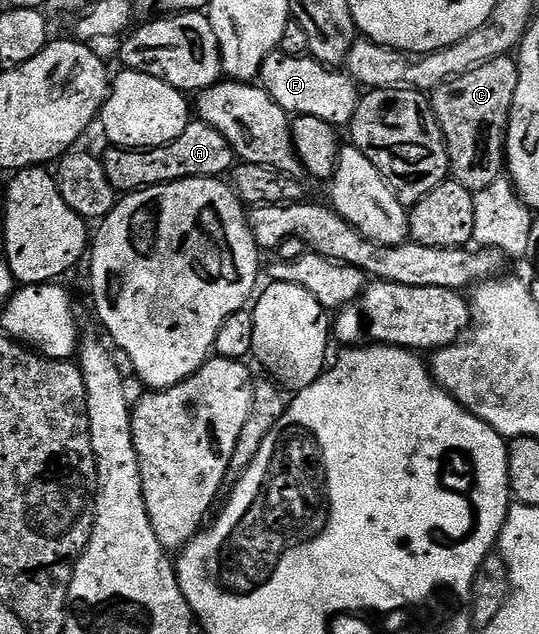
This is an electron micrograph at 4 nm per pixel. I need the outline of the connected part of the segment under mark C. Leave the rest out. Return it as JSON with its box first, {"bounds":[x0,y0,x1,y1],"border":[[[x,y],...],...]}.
{"bounds":[431,56,519,192],"border":[[[506,56],[504,58],[496,58],[487,64],[483,64],[479,68],[475,68],[475,72],[467,72],[467,76],[459,76],[452,78],[449,82],[443,83],[439,88],[435,88],[431,92],[431,105],[433,108],[433,115],[437,117],[439,128],[445,137],[445,147],[449,153],[449,168],[451,171],[452,181],[463,184],[463,188],[472,190],[474,192],[487,188],[487,184],[495,184],[495,180],[502,177],[503,171],[506,169],[507,163],[505,161],[505,133],[509,127],[509,113],[513,107],[515,100],[515,88],[519,84],[519,72],[517,71],[516,61],[512,57]]]}

